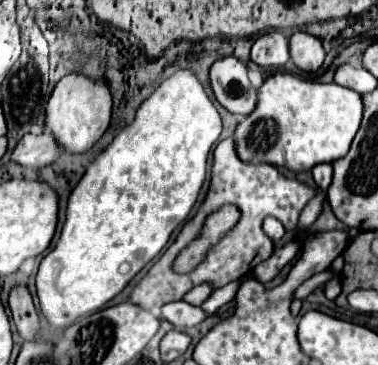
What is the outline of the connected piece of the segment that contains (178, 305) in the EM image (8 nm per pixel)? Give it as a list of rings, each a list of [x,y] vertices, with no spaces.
[[[170,302],[160,308],[160,318],[168,320],[170,324],[174,324],[176,328],[182,330],[186,326],[200,324],[206,318],[206,314],[200,308],[190,306],[186,302]]]

